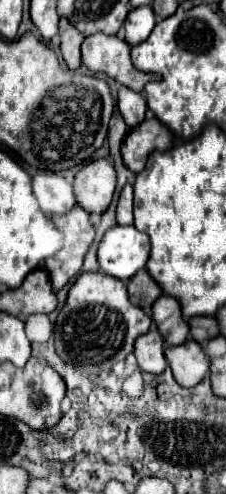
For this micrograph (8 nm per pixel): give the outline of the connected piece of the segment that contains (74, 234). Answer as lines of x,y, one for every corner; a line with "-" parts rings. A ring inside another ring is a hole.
79,205
65,215
51,217
51,221
65,237
61,251
57,251
57,255
45,261
53,291
59,291
73,275
81,271
83,257
95,237
95,229
89,221
89,213

